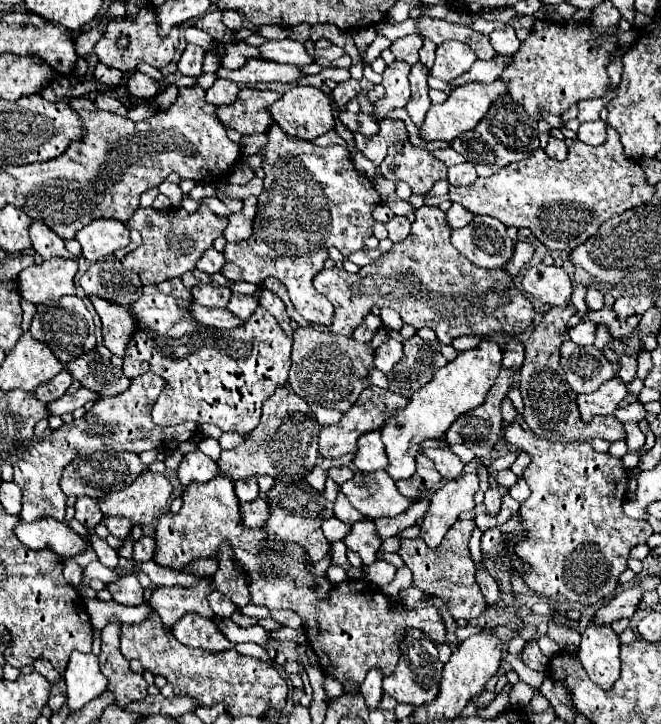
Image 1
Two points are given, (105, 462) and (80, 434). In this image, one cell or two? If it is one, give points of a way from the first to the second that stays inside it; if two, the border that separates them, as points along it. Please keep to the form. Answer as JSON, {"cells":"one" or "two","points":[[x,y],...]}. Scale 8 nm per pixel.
{"cells":"two","points":[[67,497],[60,487],[60,481],[63,470],[75,458],[85,457],[92,453],[110,451],[138,454]]}

